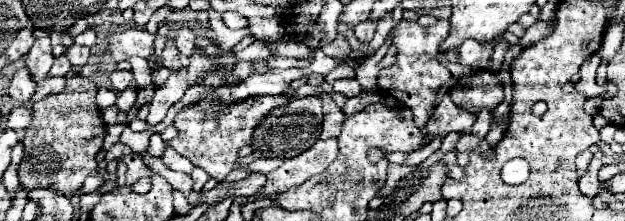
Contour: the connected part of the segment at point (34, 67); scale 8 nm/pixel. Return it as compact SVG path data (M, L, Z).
M49 36L35 40L35 44L33 44L33 48L31 48L31 52L27 54L27 60L25 60L25 64L29 68L29 74L31 74L35 84L39 84L49 74L49 68L53 66L53 60L55 60L55 56L51 54Z

